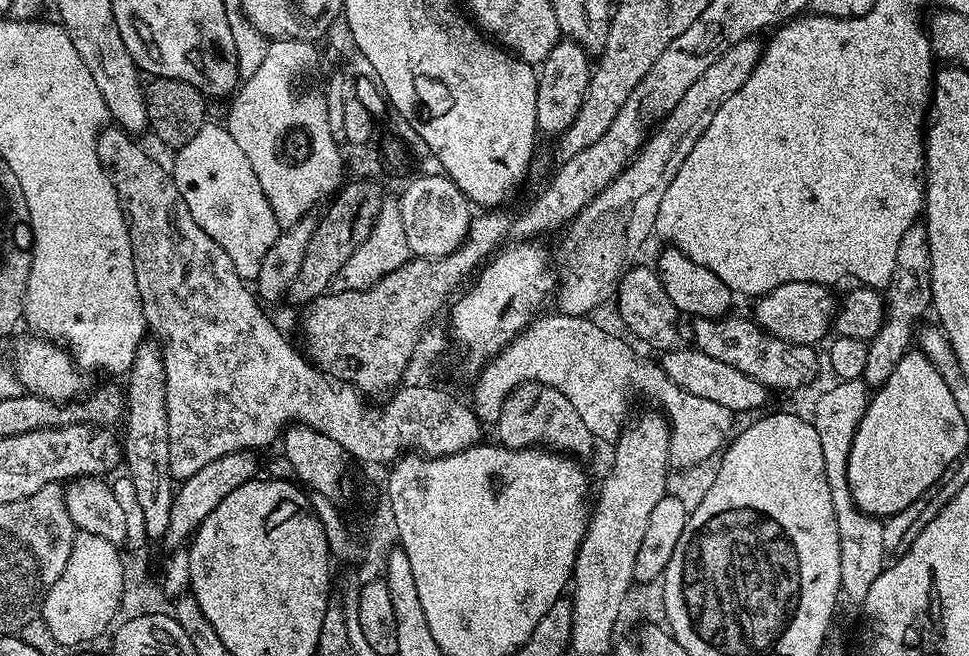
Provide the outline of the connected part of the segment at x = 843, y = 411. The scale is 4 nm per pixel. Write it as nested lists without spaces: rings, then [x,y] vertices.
[[[863,379],[842,380],[833,383],[833,388],[828,388],[816,400],[816,409],[810,413],[813,426],[818,430],[818,442],[822,442],[822,462],[826,470],[826,482],[830,486],[830,498],[834,506],[834,518],[838,526],[838,538],[840,539],[840,591],[845,597],[856,602],[863,602],[866,594],[870,594],[870,586],[878,574],[882,574],[886,567],[886,553],[882,546],[883,523],[875,516],[867,516],[850,494],[850,482],[848,481],[848,463],[850,462],[850,446],[854,446],[854,434],[862,422],[862,414],[866,414],[870,399],[870,389]]]

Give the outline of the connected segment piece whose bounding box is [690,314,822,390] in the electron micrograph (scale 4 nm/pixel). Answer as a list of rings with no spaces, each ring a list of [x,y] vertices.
[[[735,314],[729,315],[727,318],[719,320],[711,320],[710,318],[696,318],[691,321],[692,336],[690,332],[690,340],[695,347],[716,358],[721,362],[726,362],[729,366],[734,366],[737,370],[742,370],[743,374],[748,374],[750,378],[756,379],[765,385],[768,390],[774,388],[804,388],[816,376],[820,364],[822,368],[822,360],[816,357],[817,349],[810,344],[791,344],[777,336],[771,336],[769,332],[765,332],[755,319],[748,318],[743,320]]]

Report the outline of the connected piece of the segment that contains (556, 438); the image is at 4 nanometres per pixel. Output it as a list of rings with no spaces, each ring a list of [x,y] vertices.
[[[532,381],[519,384],[503,400],[494,428],[498,430],[499,443],[510,449],[545,447],[573,458],[585,458],[594,445],[590,430],[574,410],[570,398],[550,386]]]

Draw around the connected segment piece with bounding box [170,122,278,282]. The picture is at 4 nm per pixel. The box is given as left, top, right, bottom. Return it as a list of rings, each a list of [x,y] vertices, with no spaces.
[[[205,122],[194,138],[175,153],[176,161],[170,164],[170,171],[194,222],[226,250],[226,258],[234,262],[237,274],[252,282],[267,251],[274,246],[278,225],[262,186],[258,186],[257,165],[252,165],[244,148],[241,141],[231,138],[223,123]]]

